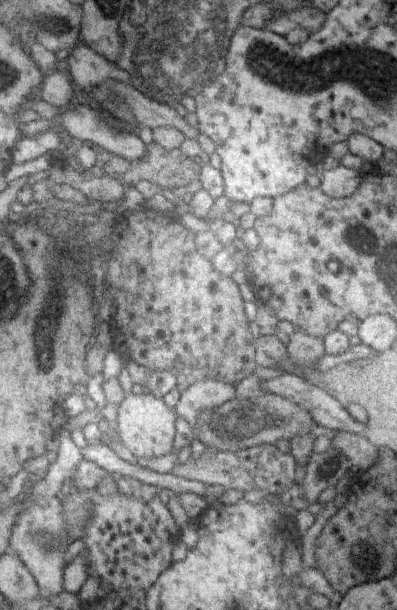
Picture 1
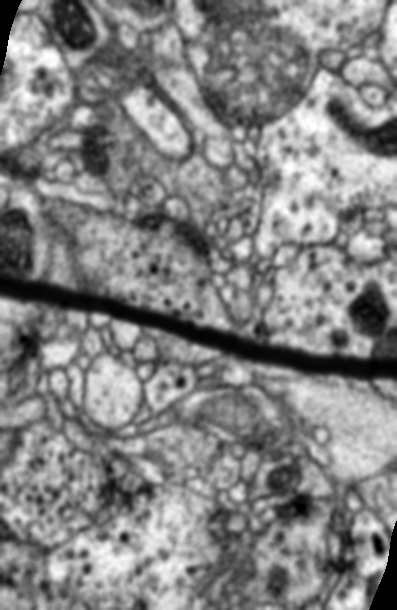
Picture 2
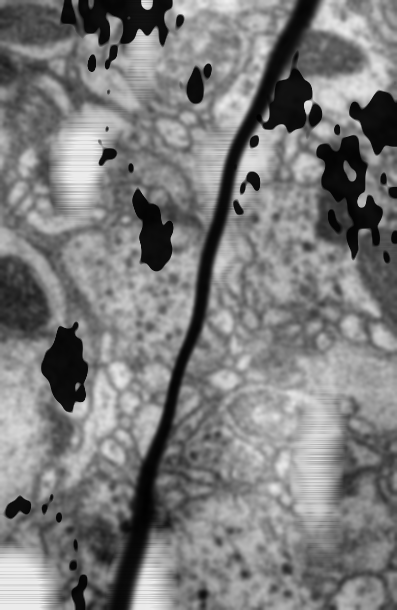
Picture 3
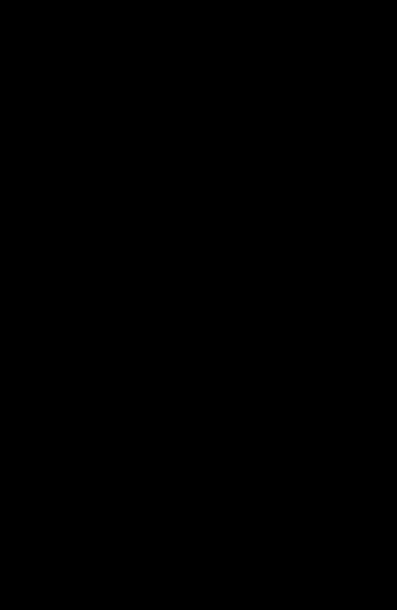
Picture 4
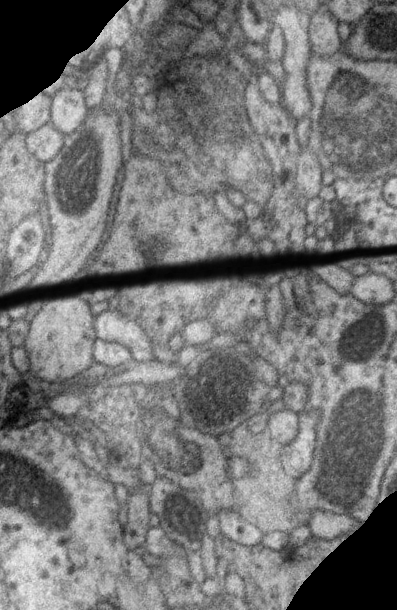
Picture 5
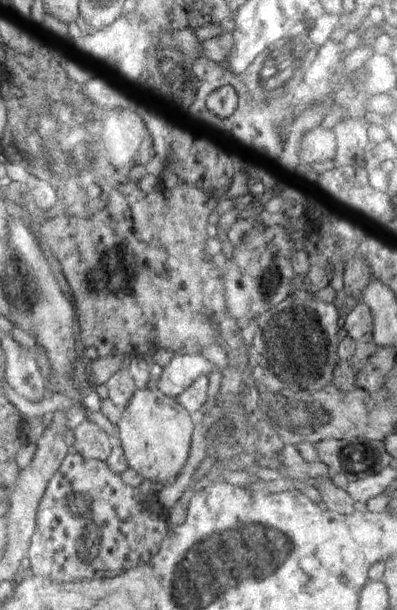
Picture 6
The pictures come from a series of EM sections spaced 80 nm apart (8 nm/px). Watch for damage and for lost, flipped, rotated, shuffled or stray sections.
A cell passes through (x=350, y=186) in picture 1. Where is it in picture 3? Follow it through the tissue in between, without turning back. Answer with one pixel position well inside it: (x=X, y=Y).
(x=306, y=169)

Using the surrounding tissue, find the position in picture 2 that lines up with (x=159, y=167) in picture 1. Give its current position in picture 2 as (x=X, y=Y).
(x=201, y=187)

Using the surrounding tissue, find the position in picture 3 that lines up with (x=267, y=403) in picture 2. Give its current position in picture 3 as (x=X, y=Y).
(x=283, y=395)

